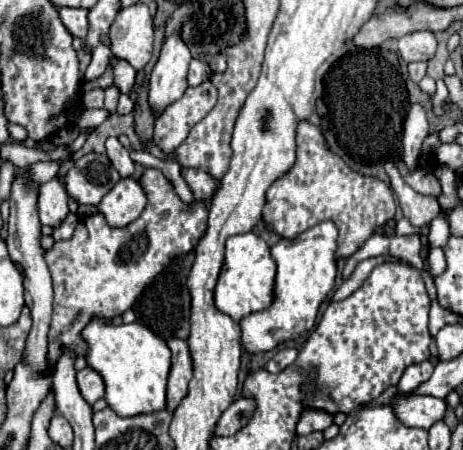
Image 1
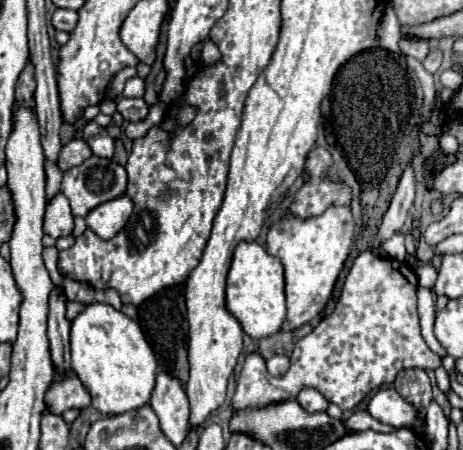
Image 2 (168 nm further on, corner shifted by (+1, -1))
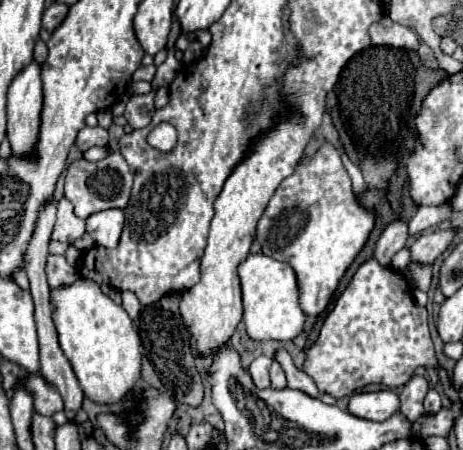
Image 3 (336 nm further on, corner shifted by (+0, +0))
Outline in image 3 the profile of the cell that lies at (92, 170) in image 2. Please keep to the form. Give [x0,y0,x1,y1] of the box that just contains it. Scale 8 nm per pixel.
[65,153,133,219]

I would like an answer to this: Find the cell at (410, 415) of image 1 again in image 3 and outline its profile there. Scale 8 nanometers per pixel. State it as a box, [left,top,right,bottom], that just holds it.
[347,389,399,421]

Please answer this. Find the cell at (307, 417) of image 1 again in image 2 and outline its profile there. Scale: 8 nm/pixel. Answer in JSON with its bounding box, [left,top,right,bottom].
[296,388,328,414]

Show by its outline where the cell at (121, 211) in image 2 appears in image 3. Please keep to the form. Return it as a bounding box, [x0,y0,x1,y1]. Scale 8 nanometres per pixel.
[87,209,123,249]

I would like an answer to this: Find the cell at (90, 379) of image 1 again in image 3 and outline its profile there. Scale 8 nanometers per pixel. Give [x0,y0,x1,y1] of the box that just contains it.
[17,375,63,415]

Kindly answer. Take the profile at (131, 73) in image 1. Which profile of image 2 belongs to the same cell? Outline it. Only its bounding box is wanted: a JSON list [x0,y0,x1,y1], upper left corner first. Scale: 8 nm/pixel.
[122,76,144,96]

